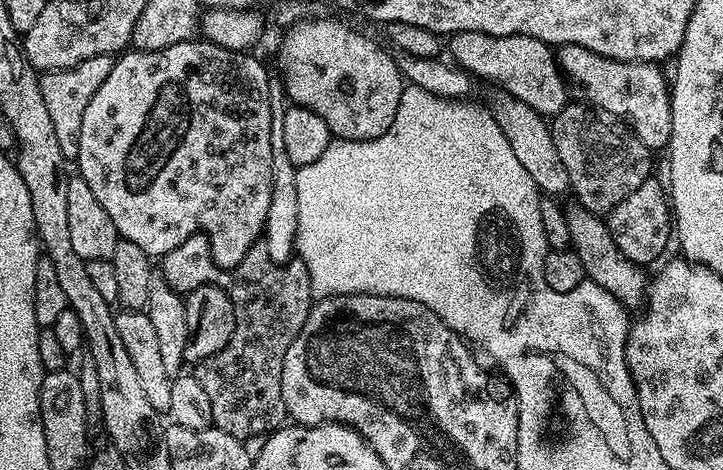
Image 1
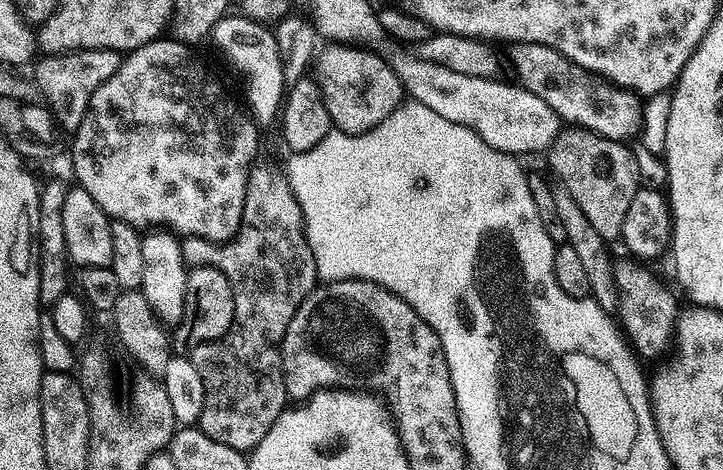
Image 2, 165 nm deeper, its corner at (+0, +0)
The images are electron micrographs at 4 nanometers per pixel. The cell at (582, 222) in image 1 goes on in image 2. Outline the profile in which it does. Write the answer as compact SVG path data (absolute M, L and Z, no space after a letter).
M630 258L627 259L622 261L621 264L619 261L615 265L616 289L620 295L618 309L620 320L618 318L618 322L631 351L641 361L643 361L642 359L656 360L665 354L667 348L669 351L675 337L675 326L678 322L676 300L660 281L652 281L650 277L643 276L634 266L635 261Z

